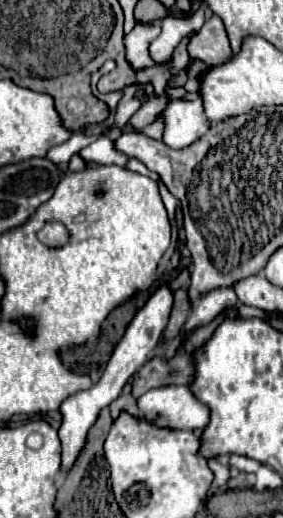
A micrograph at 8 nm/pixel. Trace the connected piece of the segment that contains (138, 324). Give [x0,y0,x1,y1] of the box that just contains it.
[58,285,172,475]

